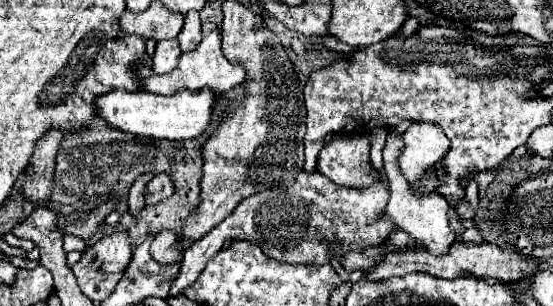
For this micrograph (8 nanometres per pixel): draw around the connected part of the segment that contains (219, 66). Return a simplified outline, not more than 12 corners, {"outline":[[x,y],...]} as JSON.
{"outline":[[214,23],[182,53],[172,73],[142,79],[148,93],[212,89],[244,81],[242,65],[224,59]]}

